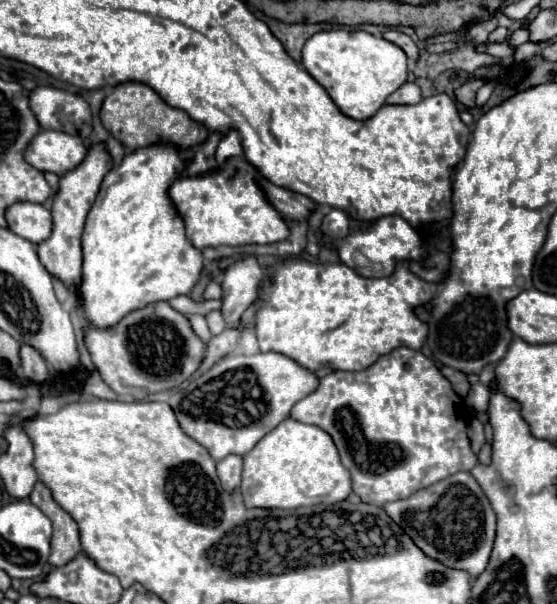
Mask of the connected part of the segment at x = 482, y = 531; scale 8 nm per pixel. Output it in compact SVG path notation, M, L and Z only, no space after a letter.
M457 472L431 488L423 488L405 500L389 502L383 508L427 556L445 566L463 568L471 578L487 568L495 540L495 514L481 486L469 472Z

